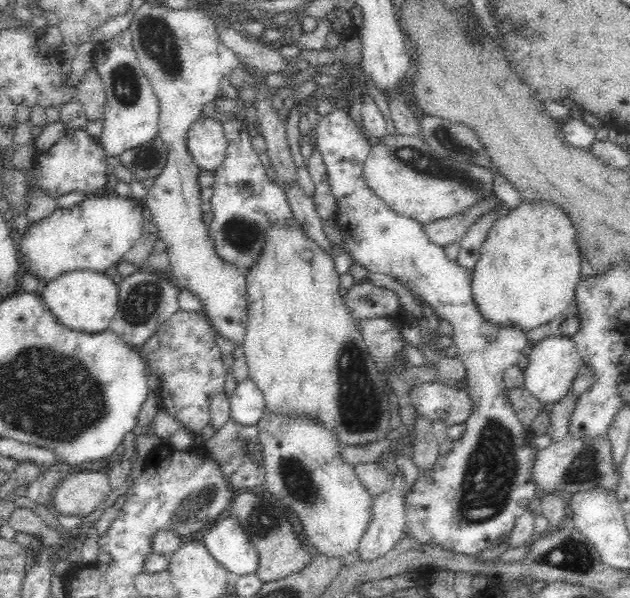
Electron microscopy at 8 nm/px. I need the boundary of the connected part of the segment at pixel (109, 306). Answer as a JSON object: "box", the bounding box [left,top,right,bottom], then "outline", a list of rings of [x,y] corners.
{"box":[38,270,118,333],"outline":[[[76,270],[52,279],[38,293],[48,310],[62,325],[79,332],[98,333],[108,330],[117,314],[118,286],[105,273],[92,270]]]}

